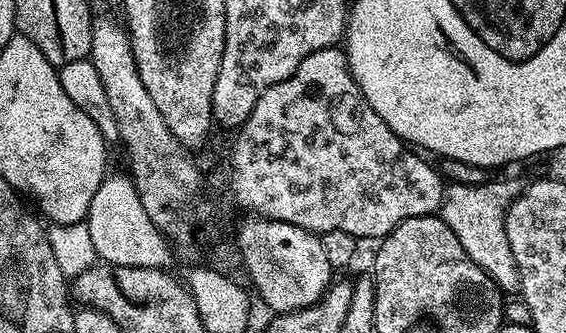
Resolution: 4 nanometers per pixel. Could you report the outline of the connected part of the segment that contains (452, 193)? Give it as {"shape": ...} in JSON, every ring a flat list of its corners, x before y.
{"shape":[[488,179,485,184,457,184,444,188,439,215,455,234,471,261,481,266,506,294,516,294,520,279,507,237,505,215,510,203,522,194,525,183,519,179]]}

